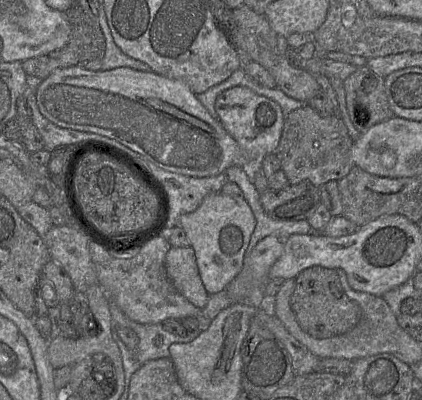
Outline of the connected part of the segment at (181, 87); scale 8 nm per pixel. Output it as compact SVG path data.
M126 67L109 71L60 68L41 80L35 94L40 113L54 125L107 136L170 172L208 177L232 165L257 166L260 160L242 150L186 82L152 71Z

